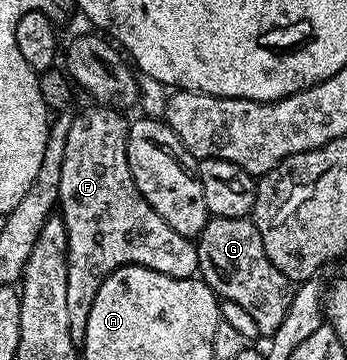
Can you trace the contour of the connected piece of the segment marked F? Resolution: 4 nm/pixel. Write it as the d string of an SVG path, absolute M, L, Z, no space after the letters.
M91 104L88 110L81 111L79 115L76 113L72 117L69 136L65 140L65 160L61 164L61 188L59 189L57 210L67 229L67 283L65 284L65 301L69 304L69 332L76 344L82 343L85 336L85 324L89 320L89 308L97 296L97 288L101 288L104 280L115 270L120 270L122 266L144 266L145 268L156 270L165 276L173 276L174 278L194 278L199 273L199 261L197 260L197 252L195 251L196 243L192 239L173 232L173 228L169 228L169 224L165 224L165 220L161 220L161 216L157 216L157 212L153 212L153 208L143 199L141 192L137 192L137 184L133 184L133 172L129 172L129 156L127 155L127 127L129 122L128 119L125 120L123 117L124 115L114 108Z

